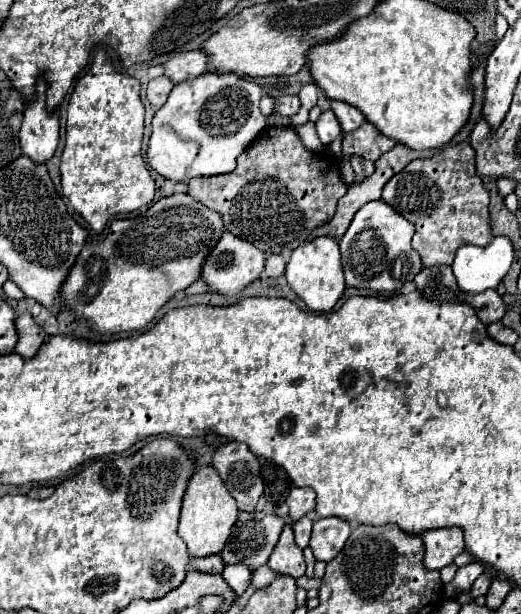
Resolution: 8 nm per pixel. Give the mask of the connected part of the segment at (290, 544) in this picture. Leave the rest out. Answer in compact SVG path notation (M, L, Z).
M284 525L282 535L278 545L274 547L270 559L268 559L268 567L276 573L282 575L290 575L290 577L302 577L306 571L306 563L304 563L304 555L302 549L294 543L294 535L292 535L292 525Z

